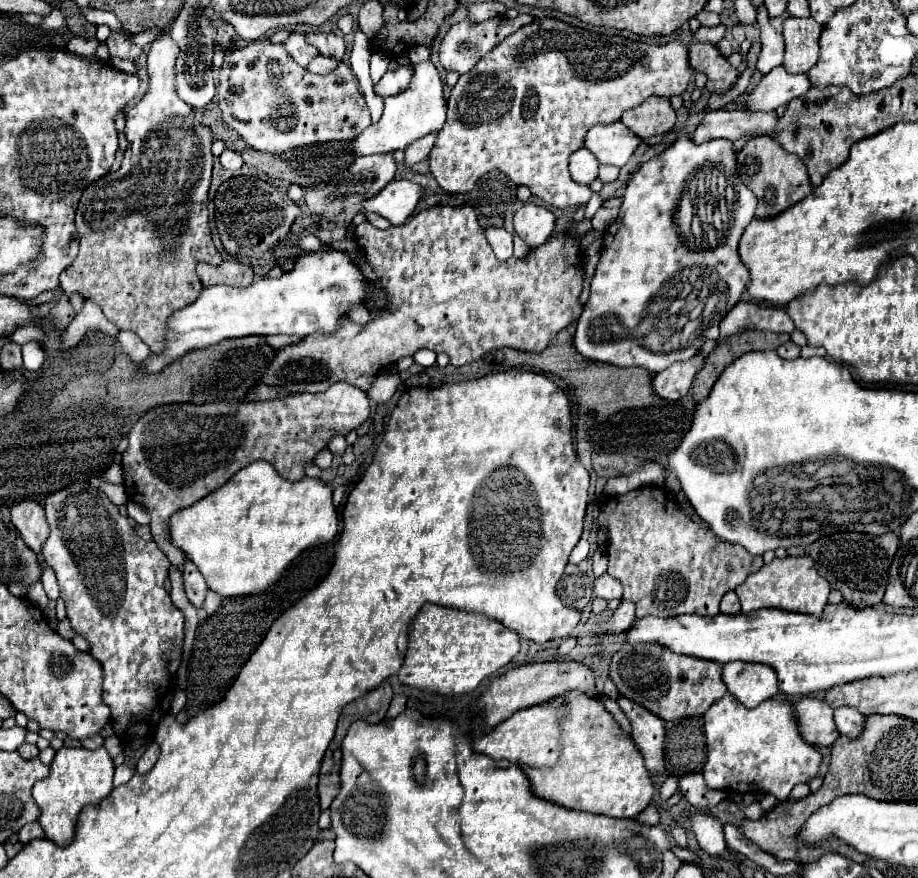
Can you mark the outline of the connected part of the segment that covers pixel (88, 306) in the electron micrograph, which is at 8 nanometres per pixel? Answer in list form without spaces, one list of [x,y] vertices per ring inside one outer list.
[[[84,298],[84,306],[82,310],[74,316],[74,320],[68,324],[68,336],[66,336],[66,346],[78,344],[82,340],[82,336],[88,330],[100,330],[108,336],[114,336],[118,330],[112,322],[106,320],[106,316],[102,314],[102,310],[98,308],[98,304],[92,304],[90,298]]]

